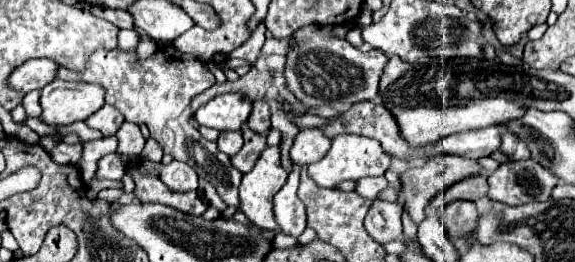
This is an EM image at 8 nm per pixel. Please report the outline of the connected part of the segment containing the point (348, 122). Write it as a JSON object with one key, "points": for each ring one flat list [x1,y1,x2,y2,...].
{"points":[[357,103,349,113,343,113,335,121,331,121,325,129,327,137,335,137,339,133,357,133,365,137,373,137,381,143,383,151,389,155,397,155,405,161,413,159,413,151,405,147,401,133,397,131,397,123,383,105,373,107,373,103]]}

